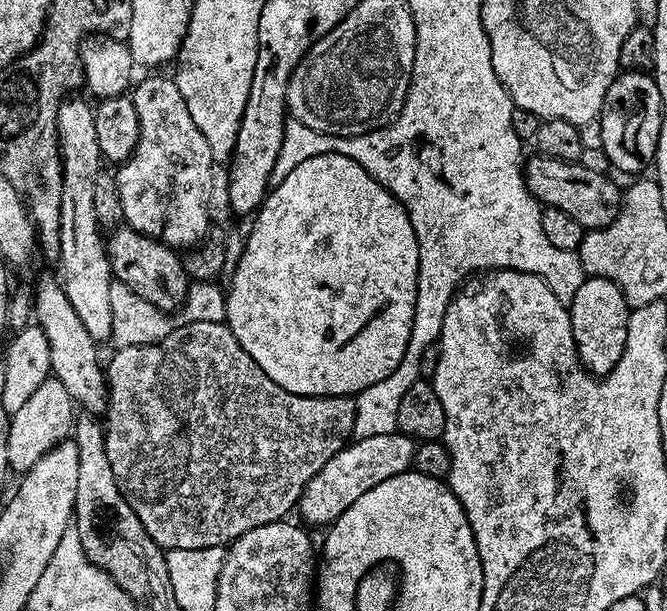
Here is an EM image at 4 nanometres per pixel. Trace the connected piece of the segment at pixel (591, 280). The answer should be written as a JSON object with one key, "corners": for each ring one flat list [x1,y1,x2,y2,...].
{"corners":[[588,276,582,282,582,286,578,286,578,294,574,294,568,308,568,317,572,323,576,355,593,376,597,378,607,376,622,358,622,350,626,346,628,333,629,311,622,290,618,290,618,286,614,286,614,282,606,278]]}

